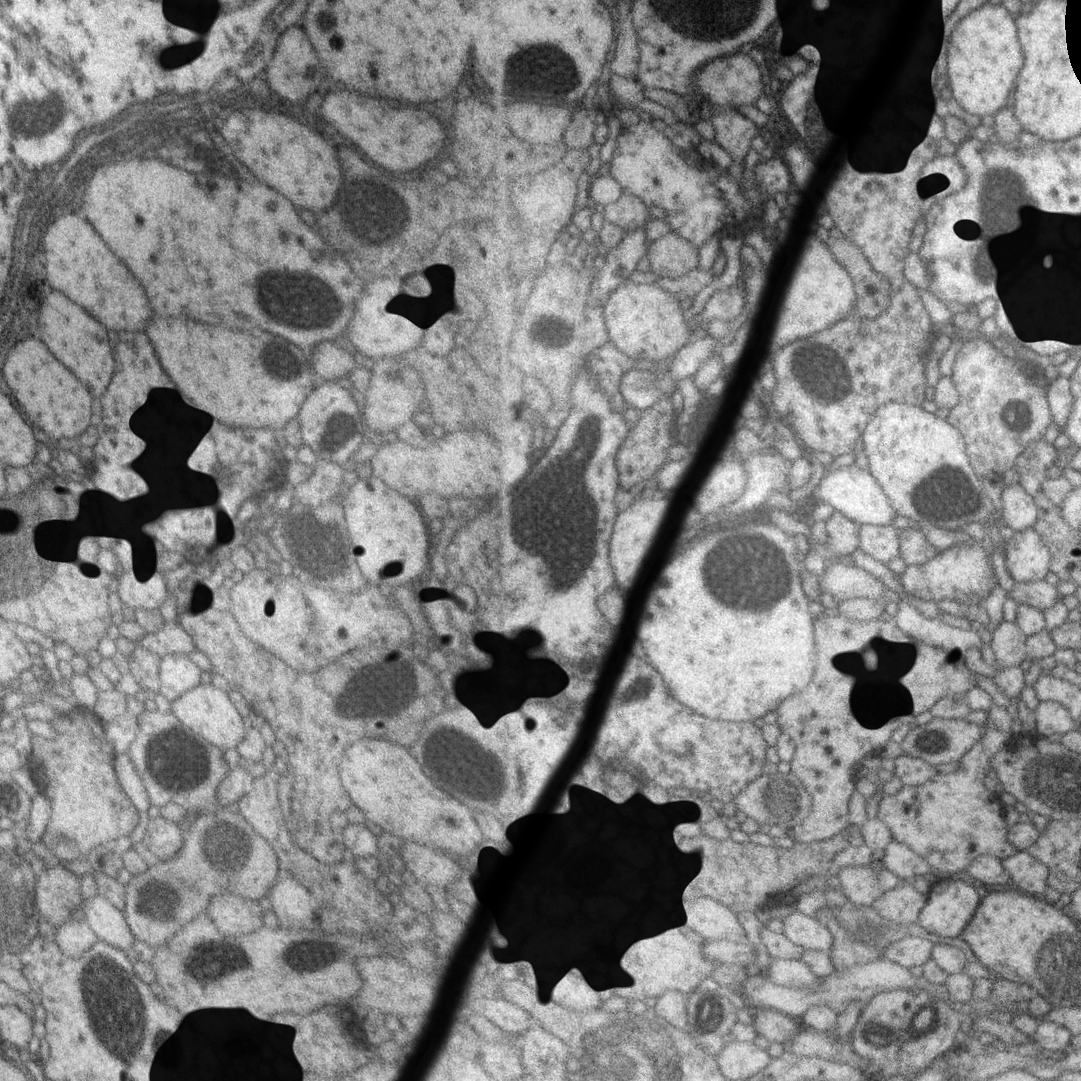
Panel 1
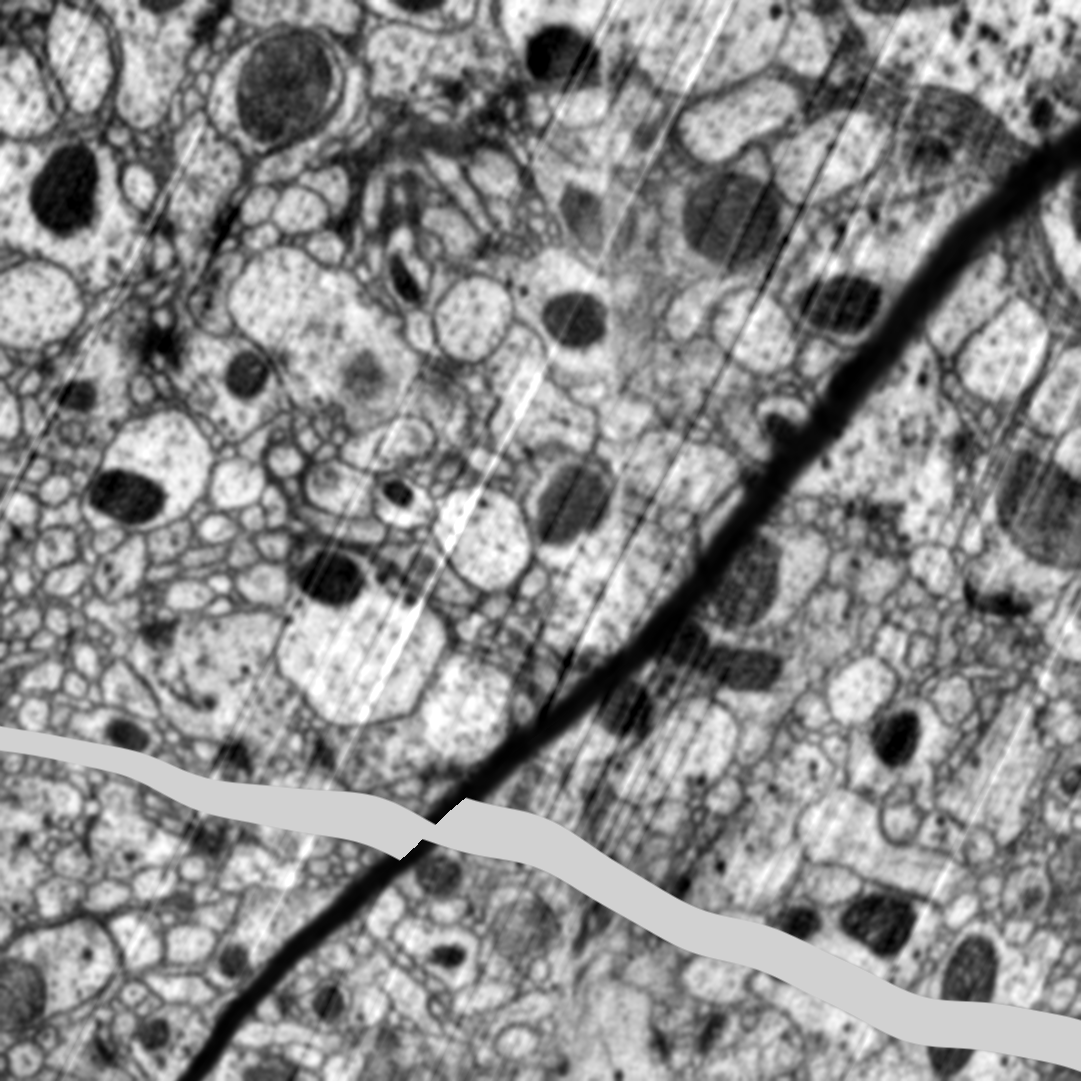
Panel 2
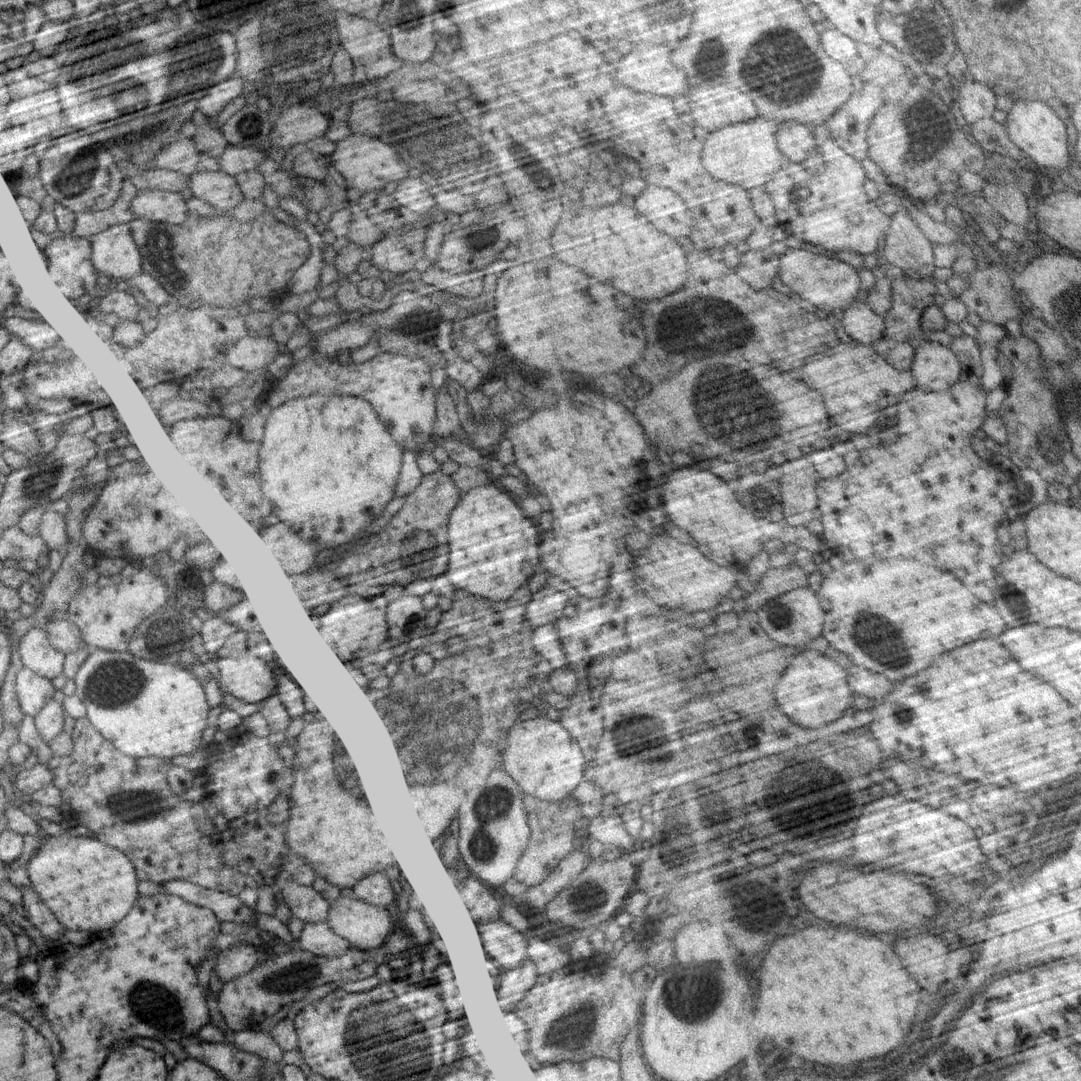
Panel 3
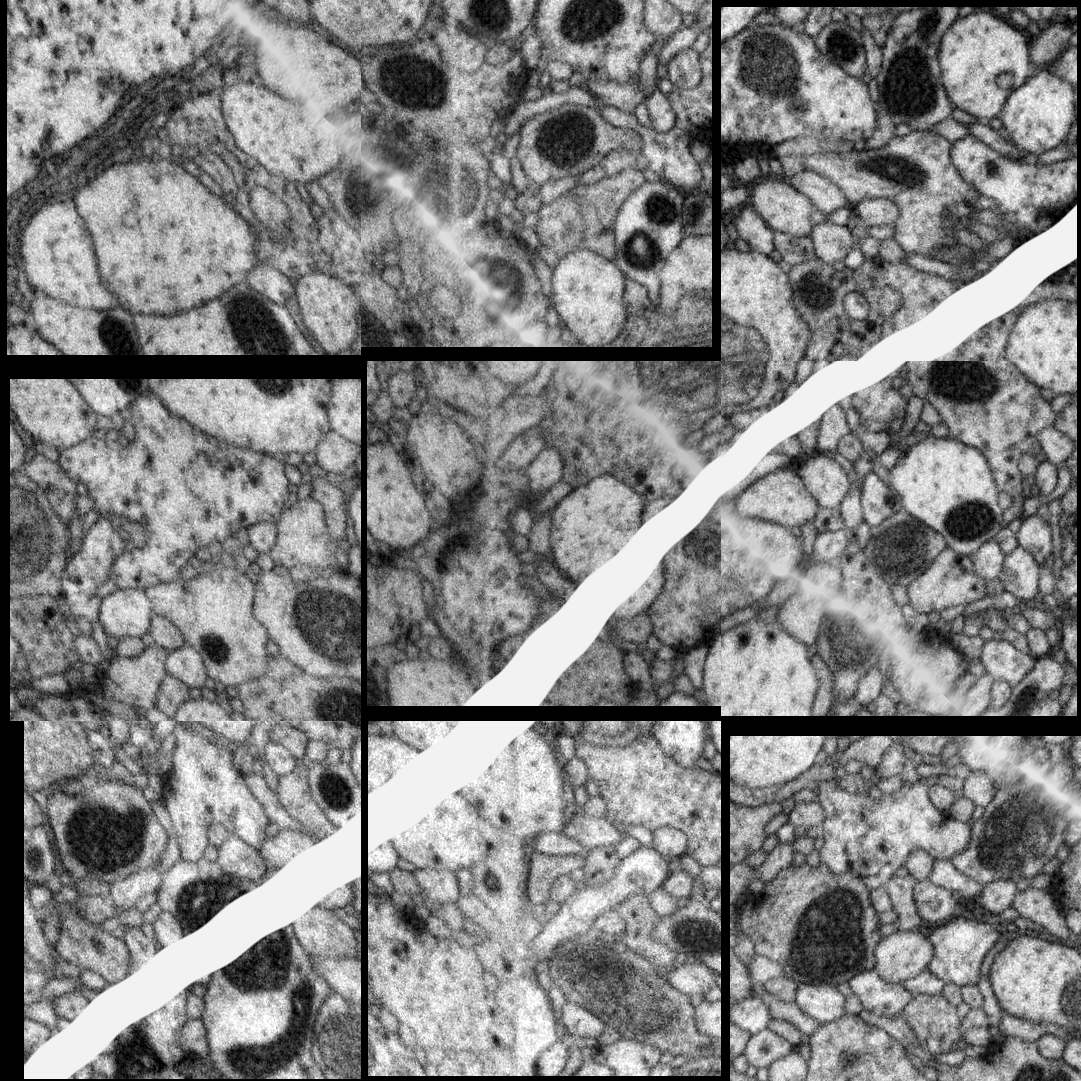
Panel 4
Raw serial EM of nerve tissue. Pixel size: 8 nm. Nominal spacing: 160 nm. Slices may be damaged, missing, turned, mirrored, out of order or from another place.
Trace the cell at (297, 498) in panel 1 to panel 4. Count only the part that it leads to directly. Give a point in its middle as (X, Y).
(302, 541)

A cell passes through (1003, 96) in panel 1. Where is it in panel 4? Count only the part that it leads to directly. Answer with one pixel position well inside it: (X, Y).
(979, 47)

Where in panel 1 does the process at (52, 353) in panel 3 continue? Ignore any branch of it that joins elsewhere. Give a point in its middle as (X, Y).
(905, 863)

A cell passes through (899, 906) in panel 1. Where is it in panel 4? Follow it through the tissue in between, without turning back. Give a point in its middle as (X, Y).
(904, 955)

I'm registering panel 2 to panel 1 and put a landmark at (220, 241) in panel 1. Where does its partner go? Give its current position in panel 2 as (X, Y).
(904, 259)

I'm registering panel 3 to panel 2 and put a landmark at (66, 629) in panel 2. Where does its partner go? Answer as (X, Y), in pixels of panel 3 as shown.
(31, 580)

